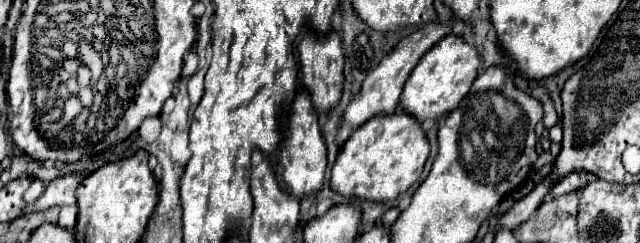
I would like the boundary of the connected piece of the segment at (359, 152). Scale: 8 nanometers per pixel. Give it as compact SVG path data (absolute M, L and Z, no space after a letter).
M399 110L395 114L379 114L355 128L349 140L341 146L331 172L331 188L343 196L367 200L393 200L405 192L423 172L429 158L429 142L421 122L415 116Z

